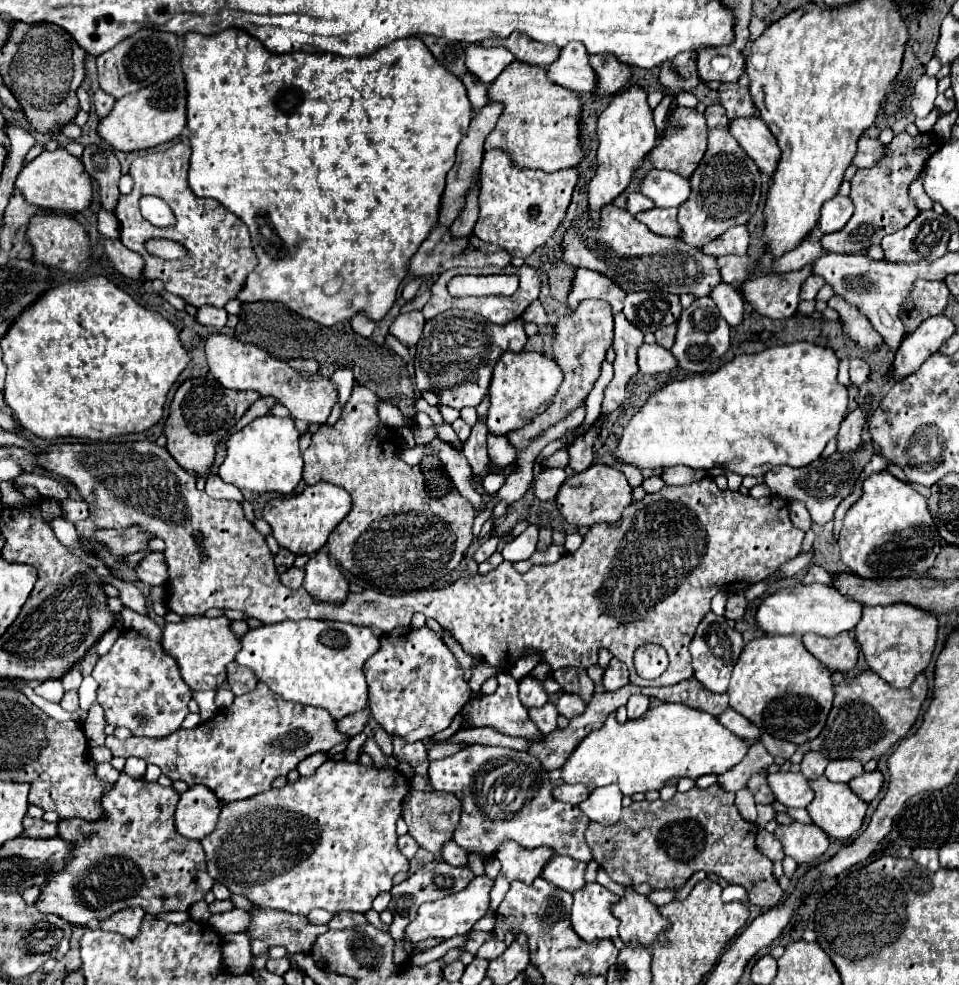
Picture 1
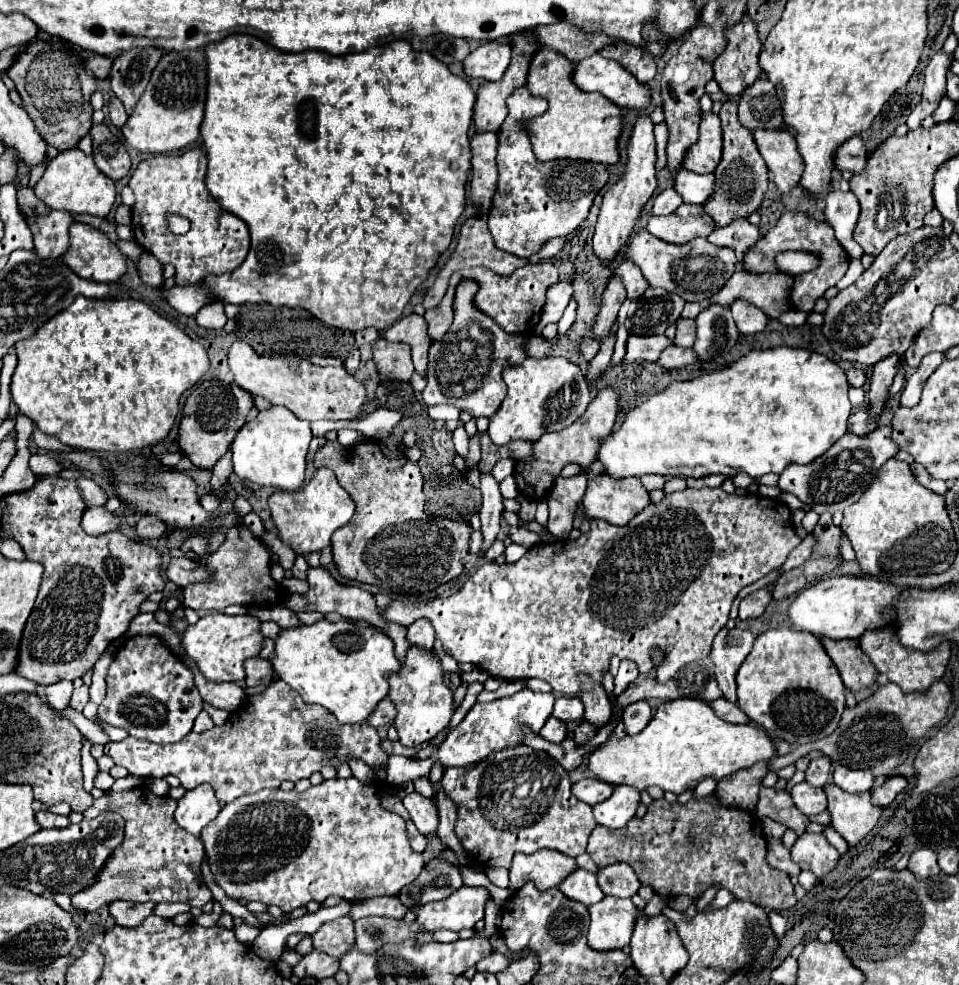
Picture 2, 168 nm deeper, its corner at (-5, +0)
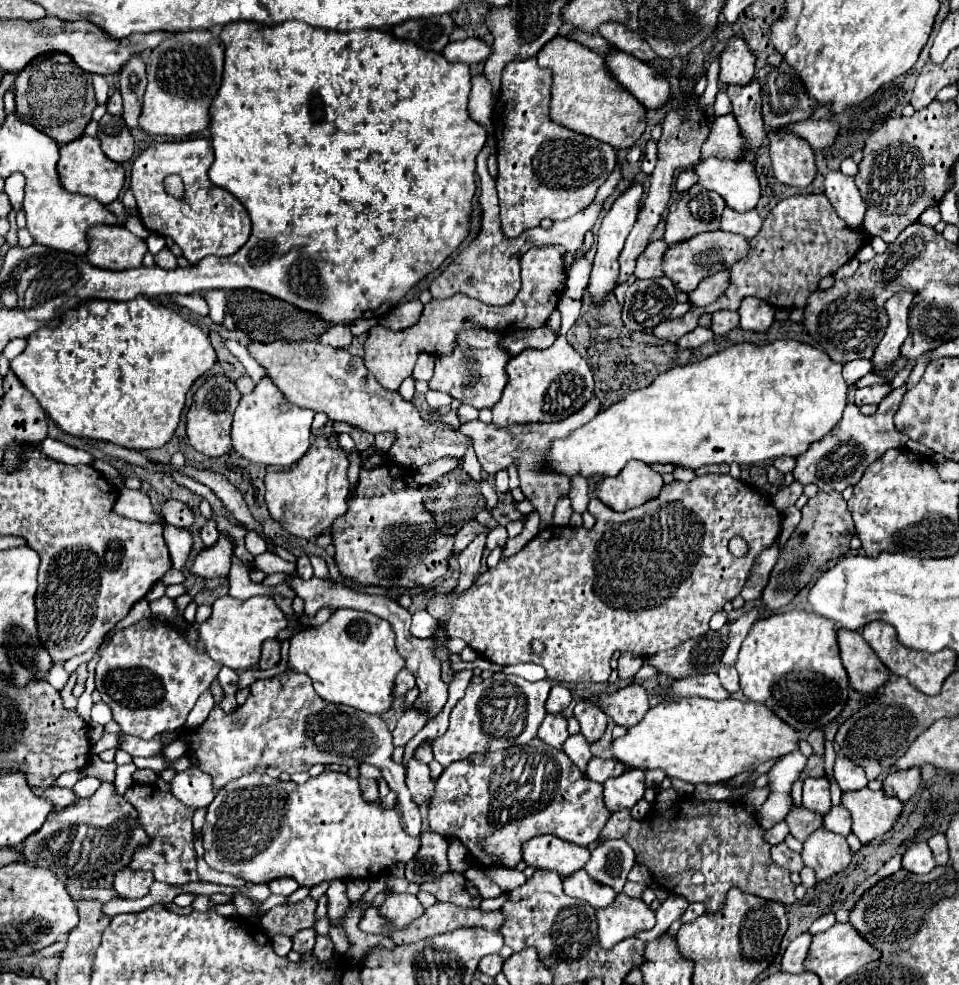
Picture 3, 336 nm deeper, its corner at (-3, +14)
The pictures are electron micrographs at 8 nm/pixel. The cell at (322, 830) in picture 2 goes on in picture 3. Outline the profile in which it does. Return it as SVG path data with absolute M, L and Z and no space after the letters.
M322 772L302 786L260 774L248 774L232 780L218 790L216 798L208 806L202 836L206 850L204 860L208 866L218 872L240 876L250 884L268 884L282 876L296 880L300 886L316 886L334 878L362 878L370 882L382 876L392 864L406 864L412 860L420 848L420 840L404 832L394 808L384 810L378 802L368 804L362 798L358 780L340 772Z

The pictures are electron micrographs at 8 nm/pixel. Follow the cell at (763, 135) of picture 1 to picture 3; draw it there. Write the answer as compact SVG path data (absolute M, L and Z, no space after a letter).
M770 132L768 138L774 176L786 186L806 188L816 176L816 162L810 144L792 134L776 136Z

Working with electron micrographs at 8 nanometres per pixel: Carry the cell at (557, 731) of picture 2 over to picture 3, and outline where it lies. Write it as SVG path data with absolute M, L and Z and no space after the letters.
M548 714L546 720L542 722L540 726L540 732L538 732L538 738L544 740L546 744L554 746L556 750L562 750L562 744L566 742L568 738L568 730L566 730L566 718L562 714Z

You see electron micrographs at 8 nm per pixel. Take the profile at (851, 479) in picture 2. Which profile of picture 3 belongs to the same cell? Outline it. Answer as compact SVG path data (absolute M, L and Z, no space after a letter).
M906 386L892 390L878 404L876 414L872 416L864 416L856 404L848 402L840 424L836 424L836 428L832 428L832 432L828 432L824 440L812 444L812 448L808 448L804 456L798 456L796 468L792 472L794 478L802 484L816 484L824 492L830 492L830 490L842 492L848 484L858 484L860 478L864 476L864 470L874 460L878 460L890 448L902 448L910 440L906 434L898 432L894 426L894 414L904 394L906 394Z

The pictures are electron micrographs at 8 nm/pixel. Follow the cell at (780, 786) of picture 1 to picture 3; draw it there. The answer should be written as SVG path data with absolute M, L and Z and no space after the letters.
M806 778L802 806L822 816L828 814L832 804L830 804L830 784L826 778Z

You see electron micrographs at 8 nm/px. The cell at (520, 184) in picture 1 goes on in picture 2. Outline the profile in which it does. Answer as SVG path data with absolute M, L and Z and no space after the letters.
M522 86L506 100L506 104L508 118L498 130L496 162L500 178L488 216L488 228L500 250L520 258L530 258L532 254L538 254L548 240L568 236L582 224L582 220L586 220L592 200L608 182L608 170L598 162L538 162L534 158L528 134L522 130L520 122L540 116L548 108L546 100L534 98Z

